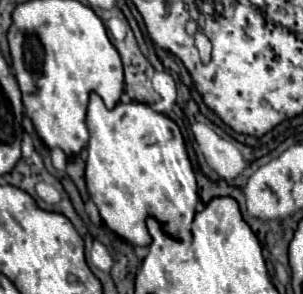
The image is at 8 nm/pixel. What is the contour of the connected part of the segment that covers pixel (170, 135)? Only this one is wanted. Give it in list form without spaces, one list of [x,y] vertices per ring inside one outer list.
[[[98,94],[90,96],[86,126],[90,132],[86,186],[104,224],[132,246],[148,246],[152,238],[146,230],[146,218],[150,216],[164,226],[168,236],[190,242],[190,222],[196,214],[198,190],[178,126],[148,104],[120,102],[114,110],[108,110]]]

